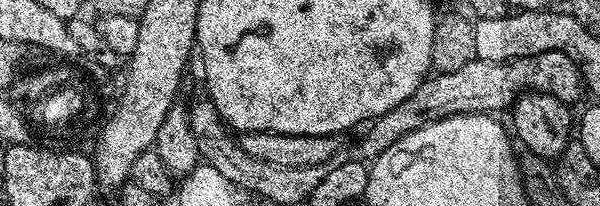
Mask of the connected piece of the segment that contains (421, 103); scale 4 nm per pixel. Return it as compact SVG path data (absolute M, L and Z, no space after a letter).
M545 52L530 59L513 59L506 63L499 61L483 61L475 59L467 62L459 70L439 72L430 75L395 110L378 116L373 128L366 134L356 155L362 161L369 162L383 150L387 150L399 138L427 126L431 122L439 122L452 116L475 116L478 114L501 114L510 107L519 91L533 87L540 92L559 98L563 103L572 105L583 94L583 81L580 68L572 55L565 52Z

